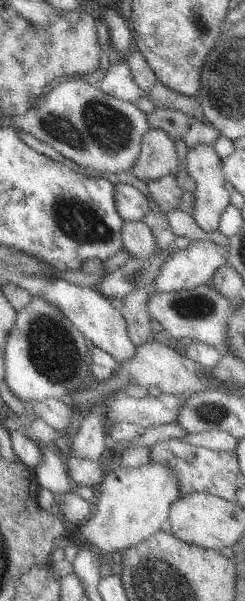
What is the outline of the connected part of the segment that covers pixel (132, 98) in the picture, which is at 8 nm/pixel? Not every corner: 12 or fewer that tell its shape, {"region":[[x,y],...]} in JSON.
{"region":[[127,62],[111,65],[98,85],[130,103],[147,96]]}

